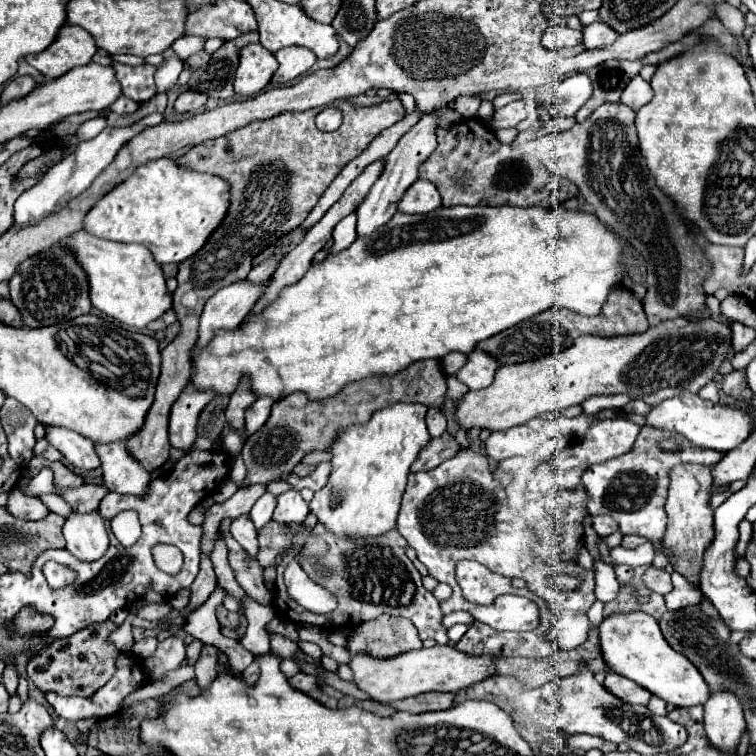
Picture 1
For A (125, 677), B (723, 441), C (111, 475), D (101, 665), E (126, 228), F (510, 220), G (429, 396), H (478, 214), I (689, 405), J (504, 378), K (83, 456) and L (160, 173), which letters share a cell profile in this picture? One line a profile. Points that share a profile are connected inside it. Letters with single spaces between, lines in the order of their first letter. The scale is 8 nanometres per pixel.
A
B I
C
D
E L
F H
G
J
K

